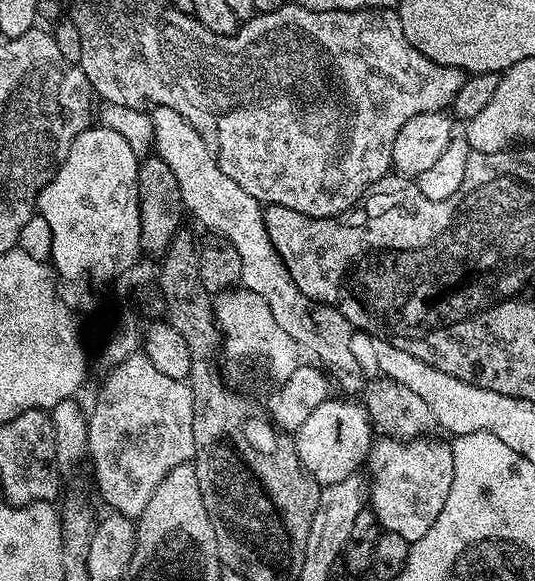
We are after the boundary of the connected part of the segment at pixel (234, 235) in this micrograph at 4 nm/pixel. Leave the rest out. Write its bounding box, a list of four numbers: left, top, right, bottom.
[149,106,294,297]

